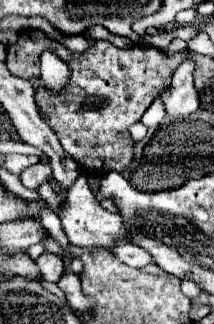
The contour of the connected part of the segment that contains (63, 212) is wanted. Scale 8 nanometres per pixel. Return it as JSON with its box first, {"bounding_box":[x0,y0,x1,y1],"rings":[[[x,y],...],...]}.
{"bounding_box":[58,175,128,247],"rings":[[[80,175],[72,187],[70,187],[70,197],[66,197],[58,209],[58,217],[62,221],[62,229],[72,245],[80,247],[110,247],[116,239],[126,239],[128,227],[122,221],[118,213],[108,213],[106,209],[100,209],[96,205],[94,193],[88,187],[88,181],[84,175]]]}

